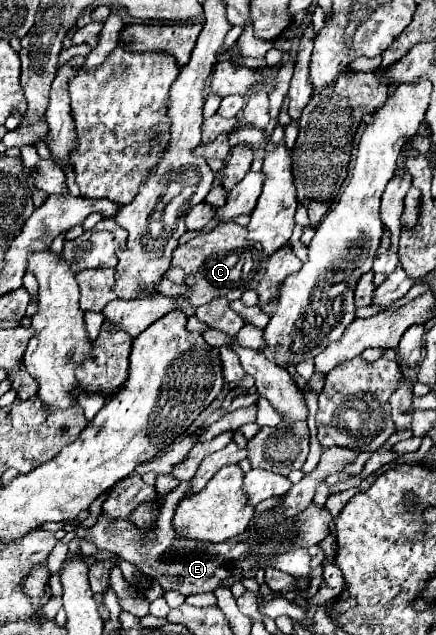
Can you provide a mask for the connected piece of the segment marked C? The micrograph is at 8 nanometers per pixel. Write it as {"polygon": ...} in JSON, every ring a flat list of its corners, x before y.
{"polygon":[[227,222,227,224,219,224,209,232,197,234,189,242,179,244,173,250,171,268,177,266,185,272,185,276,193,274,195,278,191,284,183,282,187,286,187,292,183,294,183,298,189,300,191,306,197,308,219,296,225,296,229,302,239,300,245,290,253,288,261,280,261,274,265,274,267,256,263,254,261,244,249,242,245,236,247,236,247,230,243,226,235,222]]}

